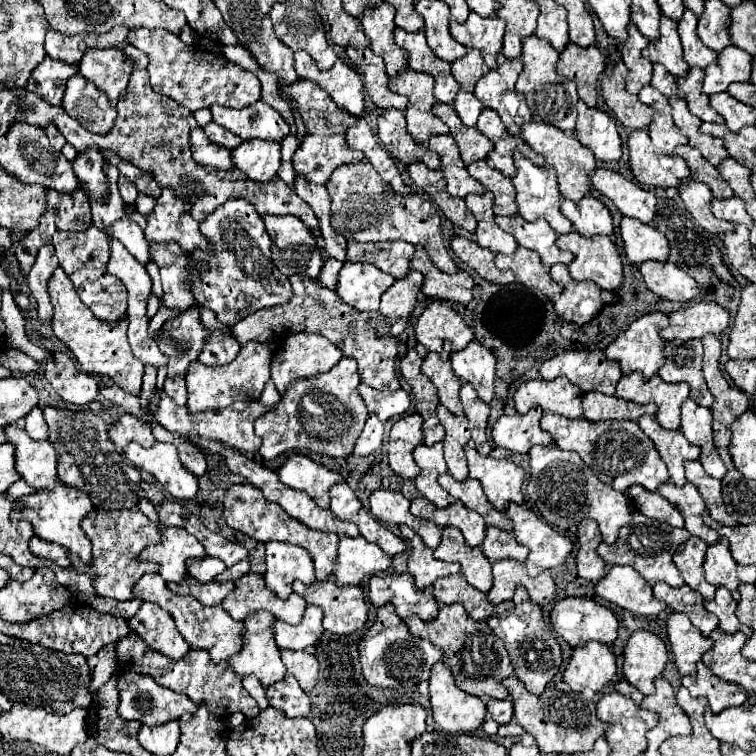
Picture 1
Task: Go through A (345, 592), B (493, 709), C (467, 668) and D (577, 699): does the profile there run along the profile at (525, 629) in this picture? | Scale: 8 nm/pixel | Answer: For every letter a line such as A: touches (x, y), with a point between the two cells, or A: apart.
A: apart
B: apart
C: touches (503, 645)
D: touches (530, 691)

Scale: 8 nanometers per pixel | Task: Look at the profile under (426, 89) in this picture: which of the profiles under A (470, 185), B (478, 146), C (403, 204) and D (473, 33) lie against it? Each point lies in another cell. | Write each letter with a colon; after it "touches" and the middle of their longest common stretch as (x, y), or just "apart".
A: touches (436, 134)
B: touches (439, 118)
C: apart
D: apart

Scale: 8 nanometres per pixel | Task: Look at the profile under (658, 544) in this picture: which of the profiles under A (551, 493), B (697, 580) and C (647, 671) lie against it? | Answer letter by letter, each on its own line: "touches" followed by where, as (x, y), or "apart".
A: touches (619, 530)
B: touches (674, 561)
C: apart

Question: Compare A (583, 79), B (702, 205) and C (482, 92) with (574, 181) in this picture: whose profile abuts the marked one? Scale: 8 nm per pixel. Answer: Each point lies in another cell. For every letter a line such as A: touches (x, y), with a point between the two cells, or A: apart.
A: apart
B: apart
C: touches (522, 125)

